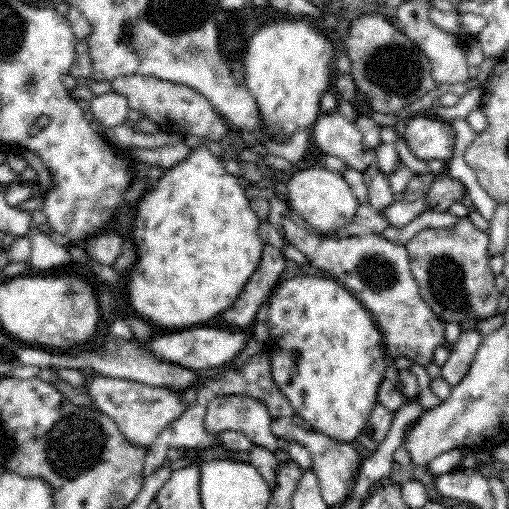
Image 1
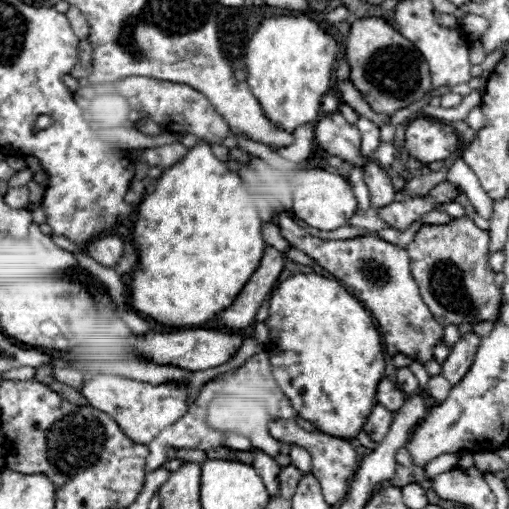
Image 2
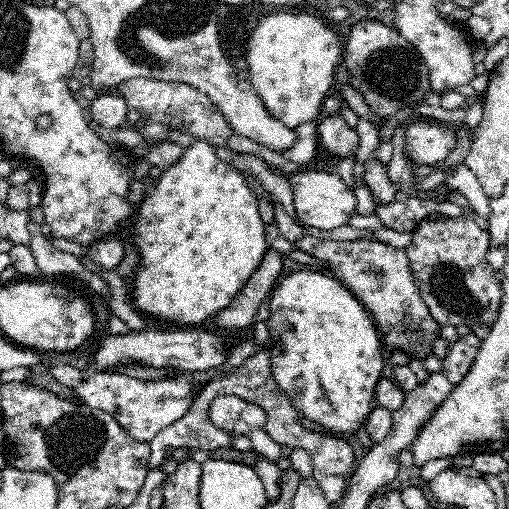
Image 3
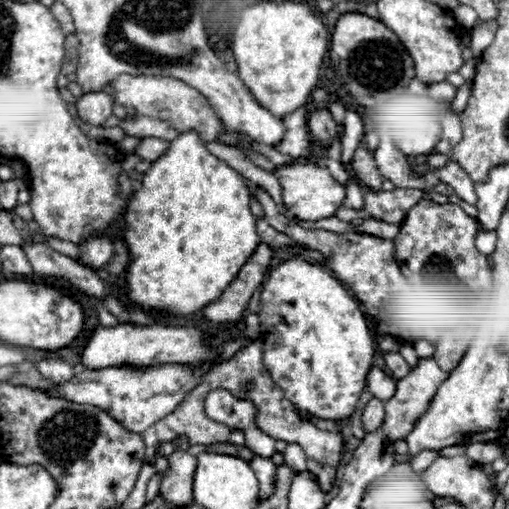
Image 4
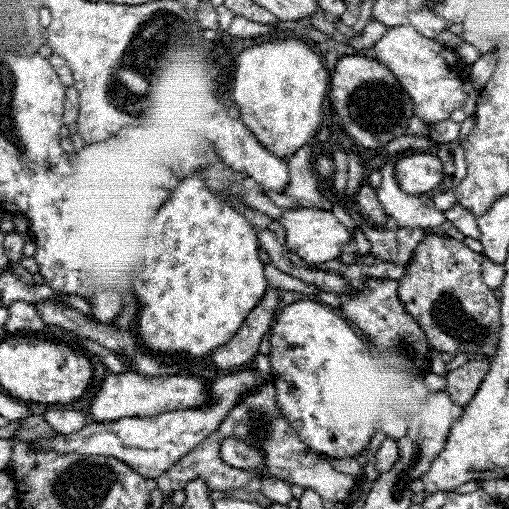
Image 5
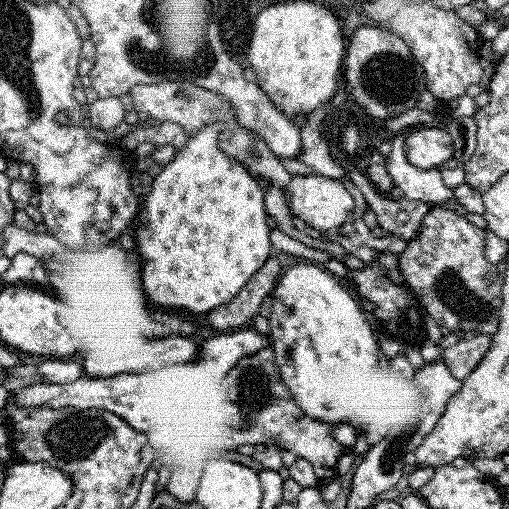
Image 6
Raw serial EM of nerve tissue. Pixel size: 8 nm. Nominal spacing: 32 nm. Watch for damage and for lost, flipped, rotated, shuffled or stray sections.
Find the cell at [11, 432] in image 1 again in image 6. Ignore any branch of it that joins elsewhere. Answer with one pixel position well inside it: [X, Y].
[107, 460]

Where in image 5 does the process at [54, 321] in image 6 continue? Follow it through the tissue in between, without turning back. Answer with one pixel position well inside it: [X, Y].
[50, 373]

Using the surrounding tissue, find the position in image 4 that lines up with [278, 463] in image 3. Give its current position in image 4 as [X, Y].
[272, 455]

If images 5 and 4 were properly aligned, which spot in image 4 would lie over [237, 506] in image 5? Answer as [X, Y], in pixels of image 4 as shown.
[221, 460]

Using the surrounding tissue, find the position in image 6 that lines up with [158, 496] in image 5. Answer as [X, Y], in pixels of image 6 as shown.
[149, 453]

